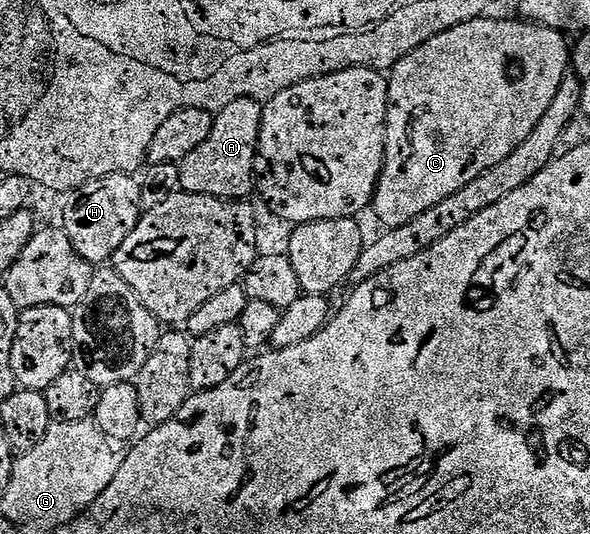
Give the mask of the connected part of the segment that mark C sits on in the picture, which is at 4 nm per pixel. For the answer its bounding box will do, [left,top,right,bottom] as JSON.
[372,17,572,228]

